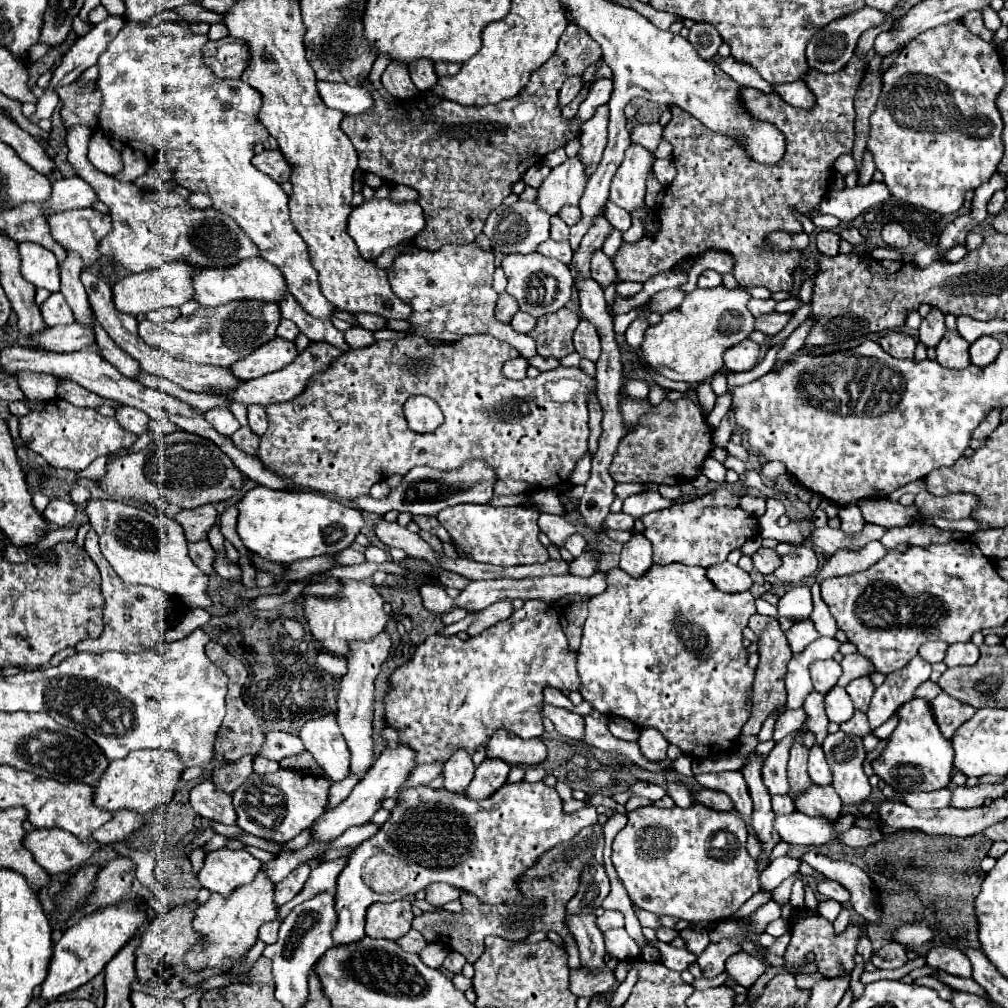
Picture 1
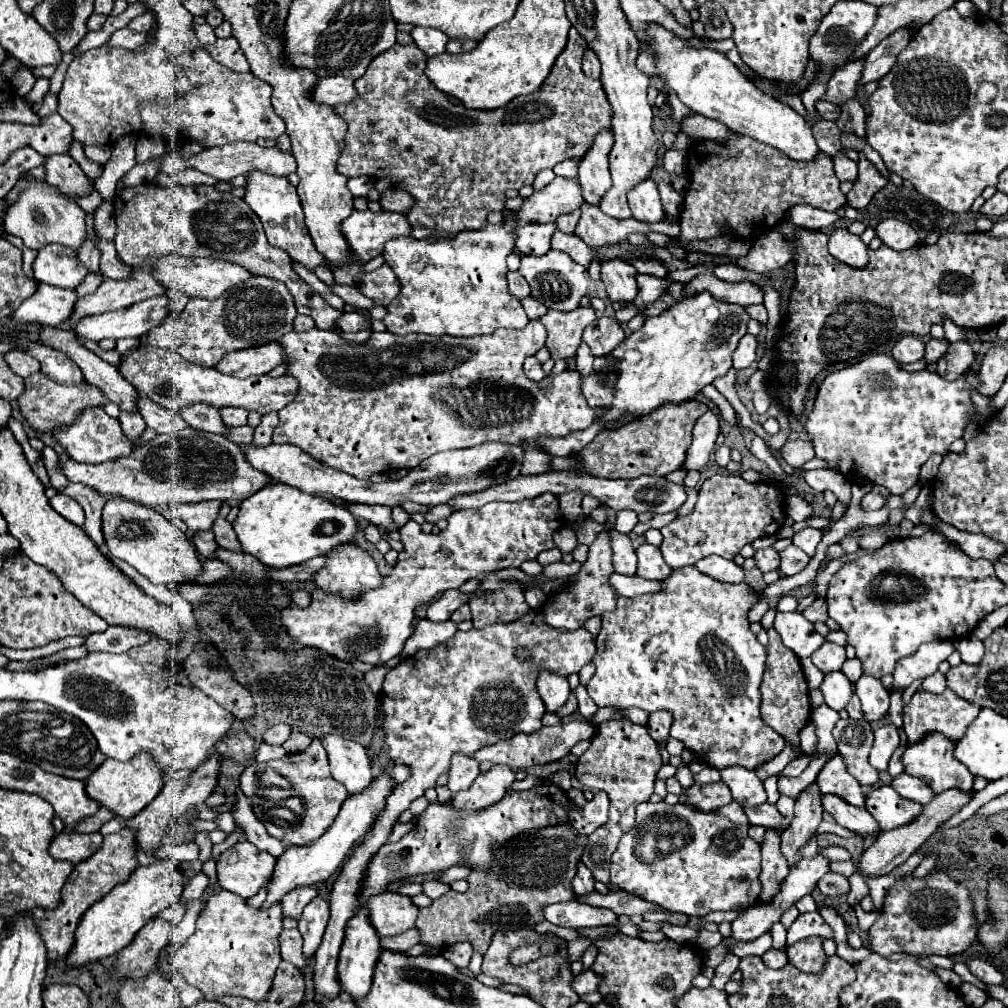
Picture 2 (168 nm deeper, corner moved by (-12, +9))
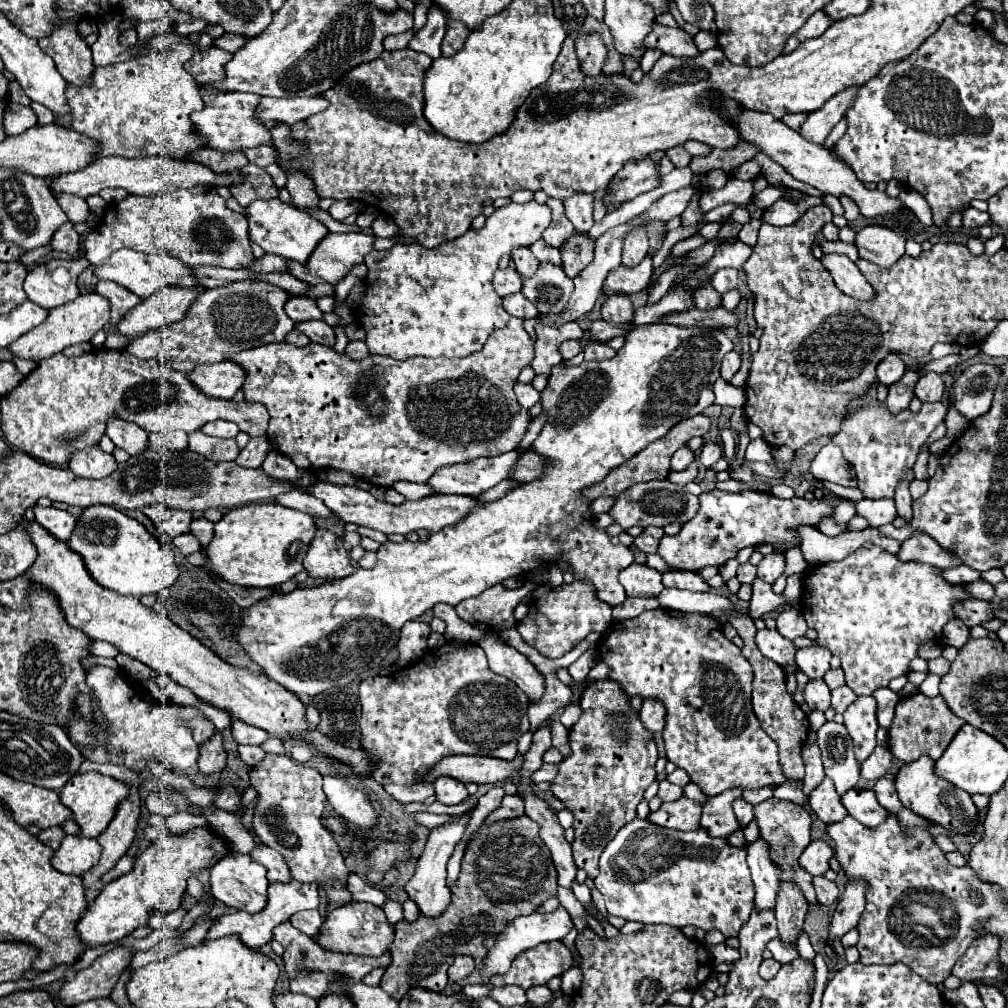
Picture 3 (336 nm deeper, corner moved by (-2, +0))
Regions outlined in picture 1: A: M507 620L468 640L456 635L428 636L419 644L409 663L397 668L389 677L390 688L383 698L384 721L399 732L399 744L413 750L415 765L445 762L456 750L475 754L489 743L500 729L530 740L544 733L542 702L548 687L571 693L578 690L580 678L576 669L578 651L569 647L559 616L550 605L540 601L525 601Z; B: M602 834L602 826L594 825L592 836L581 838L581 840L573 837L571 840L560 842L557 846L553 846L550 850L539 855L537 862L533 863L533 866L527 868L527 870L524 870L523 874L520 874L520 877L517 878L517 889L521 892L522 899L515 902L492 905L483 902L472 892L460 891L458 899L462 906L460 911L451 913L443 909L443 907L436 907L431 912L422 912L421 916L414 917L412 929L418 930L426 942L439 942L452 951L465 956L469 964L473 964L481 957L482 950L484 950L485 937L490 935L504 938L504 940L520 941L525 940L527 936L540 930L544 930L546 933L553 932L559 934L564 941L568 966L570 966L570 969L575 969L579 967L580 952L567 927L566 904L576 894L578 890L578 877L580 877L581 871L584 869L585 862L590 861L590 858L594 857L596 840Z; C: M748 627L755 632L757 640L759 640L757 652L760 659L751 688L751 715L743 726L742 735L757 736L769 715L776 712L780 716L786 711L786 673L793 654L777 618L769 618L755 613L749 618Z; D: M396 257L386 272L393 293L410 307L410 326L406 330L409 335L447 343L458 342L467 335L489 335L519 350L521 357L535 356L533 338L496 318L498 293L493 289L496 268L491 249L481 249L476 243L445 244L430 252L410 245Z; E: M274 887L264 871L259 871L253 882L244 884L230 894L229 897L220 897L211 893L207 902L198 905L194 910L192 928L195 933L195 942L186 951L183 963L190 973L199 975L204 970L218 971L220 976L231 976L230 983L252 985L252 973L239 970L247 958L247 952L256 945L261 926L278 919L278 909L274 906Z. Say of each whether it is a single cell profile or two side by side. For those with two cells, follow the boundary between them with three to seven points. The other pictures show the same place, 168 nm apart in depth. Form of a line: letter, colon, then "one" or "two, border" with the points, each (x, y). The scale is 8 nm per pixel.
A: one
B: one
C: one
D: one
E: one

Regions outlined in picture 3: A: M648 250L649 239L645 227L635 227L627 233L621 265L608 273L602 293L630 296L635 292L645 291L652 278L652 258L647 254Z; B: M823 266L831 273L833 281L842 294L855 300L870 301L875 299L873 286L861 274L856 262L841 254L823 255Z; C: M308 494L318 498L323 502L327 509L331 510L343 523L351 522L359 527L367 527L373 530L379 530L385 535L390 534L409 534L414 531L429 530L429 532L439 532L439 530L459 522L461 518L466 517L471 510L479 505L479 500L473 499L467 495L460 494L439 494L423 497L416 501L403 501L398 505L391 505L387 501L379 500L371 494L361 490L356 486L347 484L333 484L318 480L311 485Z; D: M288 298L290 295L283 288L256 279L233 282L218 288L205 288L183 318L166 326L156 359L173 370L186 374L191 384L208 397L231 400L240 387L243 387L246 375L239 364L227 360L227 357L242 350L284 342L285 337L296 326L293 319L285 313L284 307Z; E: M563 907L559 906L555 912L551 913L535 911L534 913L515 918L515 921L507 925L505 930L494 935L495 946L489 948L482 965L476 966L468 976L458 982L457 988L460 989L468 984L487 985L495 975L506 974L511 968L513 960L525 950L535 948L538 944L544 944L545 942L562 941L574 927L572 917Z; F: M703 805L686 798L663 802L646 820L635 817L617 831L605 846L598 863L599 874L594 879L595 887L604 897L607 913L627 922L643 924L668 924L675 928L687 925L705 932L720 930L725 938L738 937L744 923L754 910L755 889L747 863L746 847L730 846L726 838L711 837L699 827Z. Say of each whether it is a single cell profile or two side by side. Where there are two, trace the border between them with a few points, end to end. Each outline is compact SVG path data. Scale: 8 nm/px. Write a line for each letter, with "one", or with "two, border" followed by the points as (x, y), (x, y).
A: two, border (648, 255), (632, 267), (621, 265)
B: one
C: one
D: two, border (226, 359), (197, 365), (188, 375)
E: one
F: two, border (646, 819), (663, 827), (684, 831), (699, 828)

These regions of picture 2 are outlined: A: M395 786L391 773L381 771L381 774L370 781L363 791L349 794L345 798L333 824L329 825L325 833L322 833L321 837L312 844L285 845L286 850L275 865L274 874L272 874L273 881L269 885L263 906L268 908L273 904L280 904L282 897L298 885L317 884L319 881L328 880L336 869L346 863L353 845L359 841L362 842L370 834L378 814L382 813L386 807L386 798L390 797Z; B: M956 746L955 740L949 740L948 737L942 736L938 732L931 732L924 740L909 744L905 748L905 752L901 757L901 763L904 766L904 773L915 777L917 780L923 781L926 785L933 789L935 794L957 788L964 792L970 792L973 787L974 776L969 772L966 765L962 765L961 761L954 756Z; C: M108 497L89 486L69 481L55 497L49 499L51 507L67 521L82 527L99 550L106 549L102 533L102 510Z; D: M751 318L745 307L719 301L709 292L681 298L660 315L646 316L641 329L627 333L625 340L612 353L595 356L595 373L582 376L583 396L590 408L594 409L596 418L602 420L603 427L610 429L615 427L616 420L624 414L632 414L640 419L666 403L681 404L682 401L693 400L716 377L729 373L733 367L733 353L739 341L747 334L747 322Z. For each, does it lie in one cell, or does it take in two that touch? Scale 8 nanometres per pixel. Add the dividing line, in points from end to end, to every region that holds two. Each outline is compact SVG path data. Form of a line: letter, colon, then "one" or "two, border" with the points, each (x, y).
A: one
B: one
C: two, border (60, 493), (63, 492), (71, 496), (81, 505), (84, 510), (82, 526)
D: one

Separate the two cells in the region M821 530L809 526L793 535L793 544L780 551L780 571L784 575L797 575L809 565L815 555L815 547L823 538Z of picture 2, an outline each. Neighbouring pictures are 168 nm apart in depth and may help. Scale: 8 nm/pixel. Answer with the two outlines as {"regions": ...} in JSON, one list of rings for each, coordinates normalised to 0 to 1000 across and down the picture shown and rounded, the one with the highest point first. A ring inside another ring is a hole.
{"regions":[[[[799,523],[795,525],[792,529],[789,529],[786,533],[787,540],[794,543],[796,546],[800,546],[801,551],[805,554],[809,551],[809,543],[816,534],[815,525],[811,525],[809,523]]],[[[783,541],[774,547],[774,555],[774,566],[778,570],[787,571],[795,568],[803,561],[806,554],[801,551],[800,546],[796,546],[790,541]]]]}

